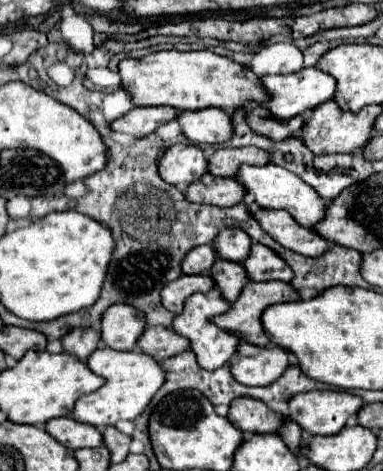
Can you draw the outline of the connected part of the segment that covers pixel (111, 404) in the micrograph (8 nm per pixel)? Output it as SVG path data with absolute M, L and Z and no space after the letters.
M108 347L96 349L88 361L88 369L104 379L104 385L90 393L84 395L76 401L72 419L80 423L88 423L92 427L104 427L104 425L114 425L118 419L136 419L144 411L144 407L150 403L152 395L160 389L164 383L164 369L146 353L140 353L140 349L134 351L112 351Z

